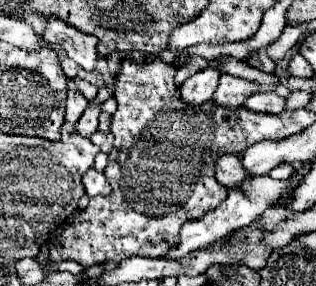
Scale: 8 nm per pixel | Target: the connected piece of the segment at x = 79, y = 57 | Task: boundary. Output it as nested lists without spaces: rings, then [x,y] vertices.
[[[43,16],[49,28],[43,32],[47,44],[59,44],[71,60],[75,60],[83,70],[93,70],[97,62],[97,38],[91,34],[83,34],[71,26],[67,26],[61,18]]]

